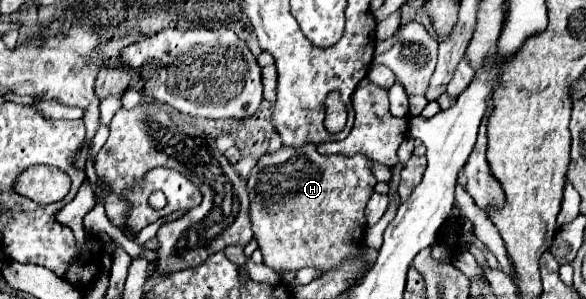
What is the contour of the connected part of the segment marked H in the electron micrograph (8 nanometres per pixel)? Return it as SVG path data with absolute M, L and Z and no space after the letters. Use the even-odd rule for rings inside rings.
M314 143L302 147L280 147L274 153L262 155L250 173L248 191L250 221L258 247L264 255L264 263L274 271L298 271L302 267L316 267L328 271L340 265L340 261L348 259L348 255L362 255L368 263L372 263L378 251L368 249L362 241L366 229L364 209L376 185L376 177L370 167L372 159L366 155L320 155Z

